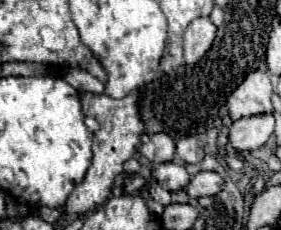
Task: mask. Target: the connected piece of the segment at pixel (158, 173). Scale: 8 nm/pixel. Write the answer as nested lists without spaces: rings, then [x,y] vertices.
[[[164,162],[164,164],[154,166],[152,176],[154,176],[156,182],[158,182],[164,190],[168,190],[168,192],[182,190],[182,188],[186,188],[186,184],[190,182],[190,176],[188,176],[188,172],[184,170],[184,166],[182,166],[182,164],[174,164],[174,162]]]

